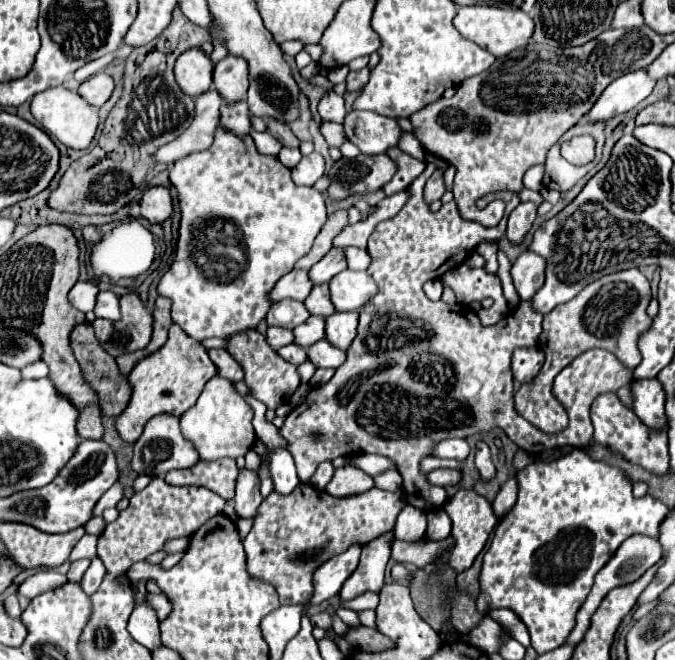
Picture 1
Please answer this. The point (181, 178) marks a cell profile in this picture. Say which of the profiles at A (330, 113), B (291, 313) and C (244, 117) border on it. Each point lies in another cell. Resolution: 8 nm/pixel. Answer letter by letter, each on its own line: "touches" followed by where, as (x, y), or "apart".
A: apart
B: touches (268, 310)
C: touches (232, 134)

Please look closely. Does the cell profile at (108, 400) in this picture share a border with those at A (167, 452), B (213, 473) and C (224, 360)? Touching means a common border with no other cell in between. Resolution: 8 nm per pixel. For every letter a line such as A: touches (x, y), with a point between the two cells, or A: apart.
A: apart
B: apart
C: apart

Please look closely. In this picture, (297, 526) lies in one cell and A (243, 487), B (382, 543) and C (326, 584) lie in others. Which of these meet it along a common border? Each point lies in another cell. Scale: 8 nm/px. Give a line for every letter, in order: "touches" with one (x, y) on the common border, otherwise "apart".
A: touches (258, 508)
B: touches (377, 537)
C: touches (323, 563)

